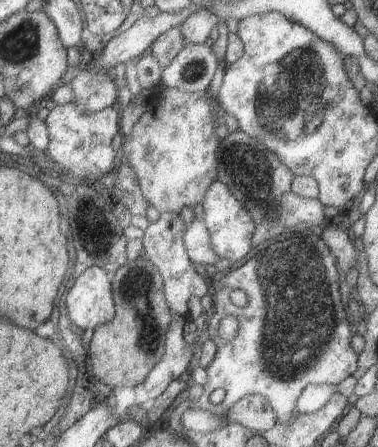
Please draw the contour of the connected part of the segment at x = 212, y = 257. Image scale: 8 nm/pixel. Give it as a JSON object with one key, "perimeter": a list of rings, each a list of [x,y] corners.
{"perimeter":[[[194,218],[185,226],[182,239],[191,262],[199,262],[203,265],[215,264],[219,257],[211,248],[209,233],[203,221]]]}

